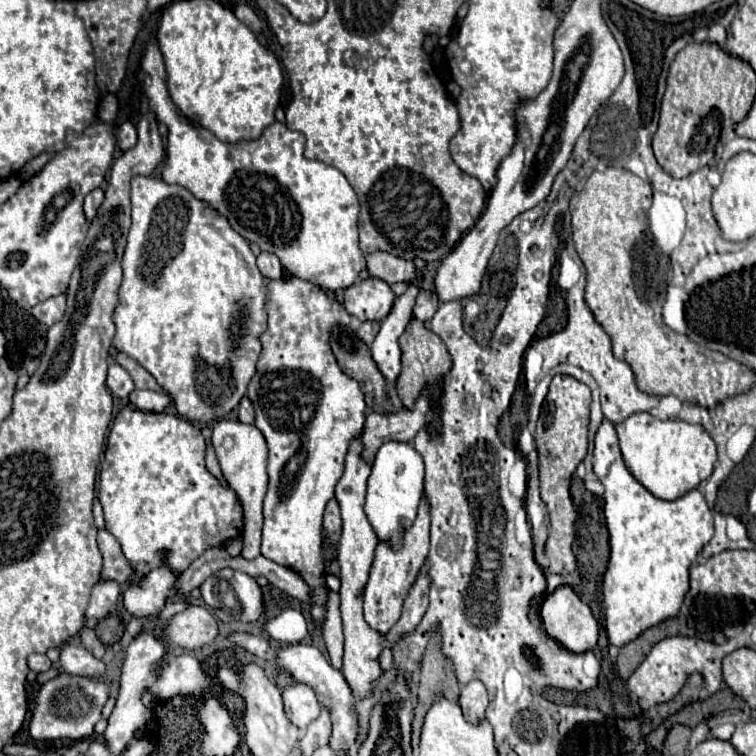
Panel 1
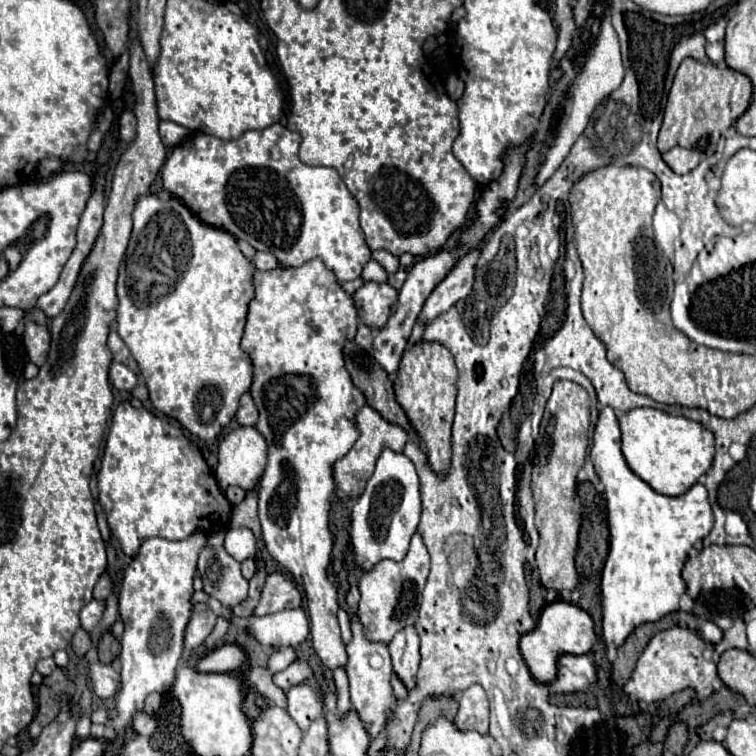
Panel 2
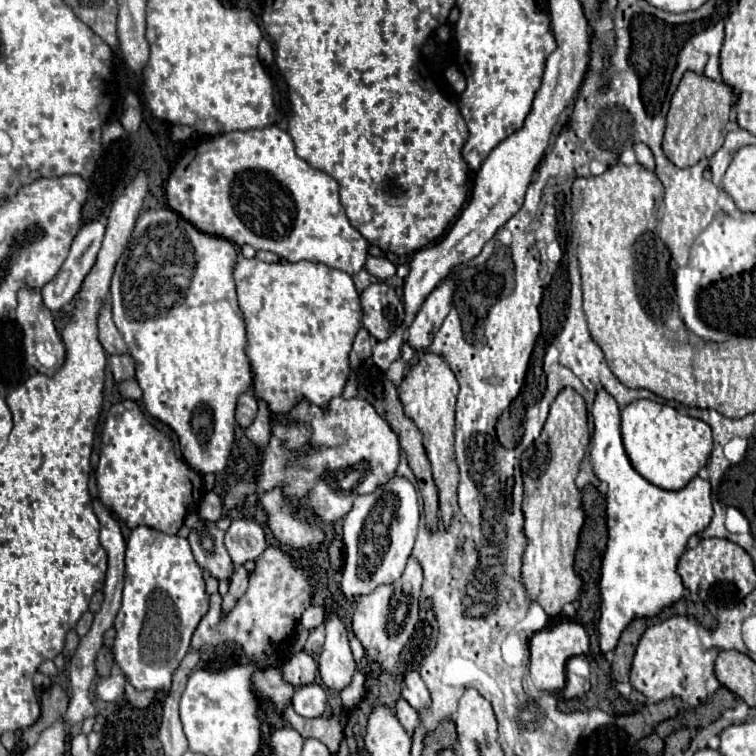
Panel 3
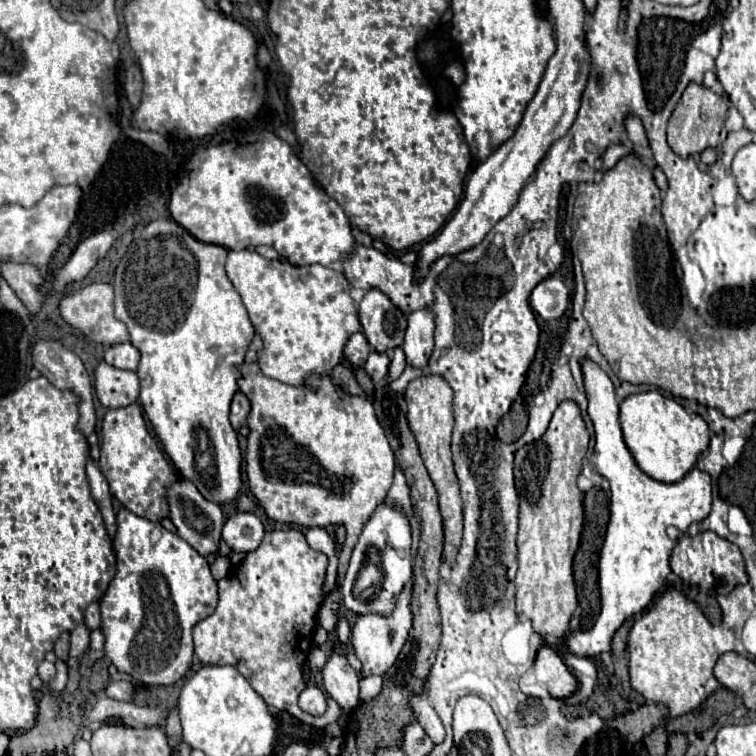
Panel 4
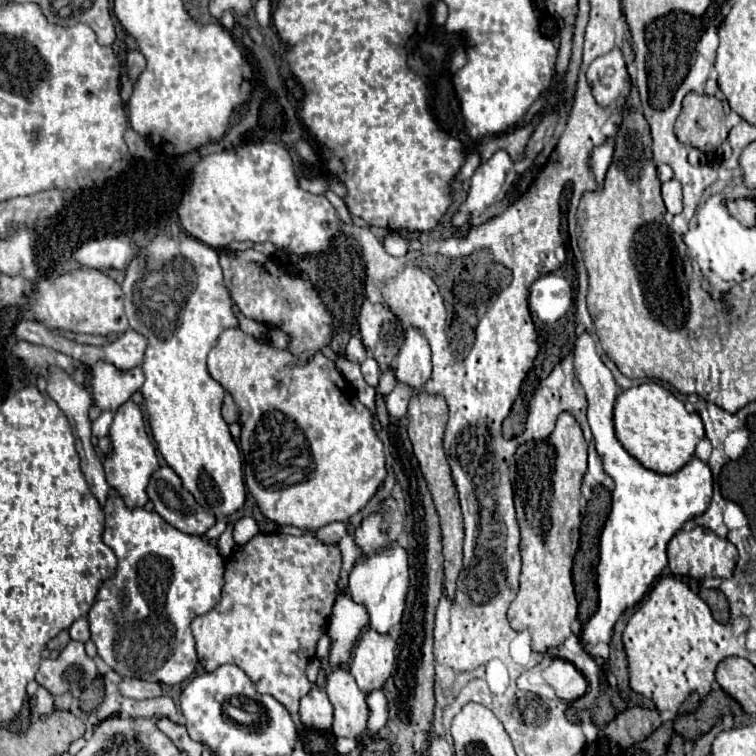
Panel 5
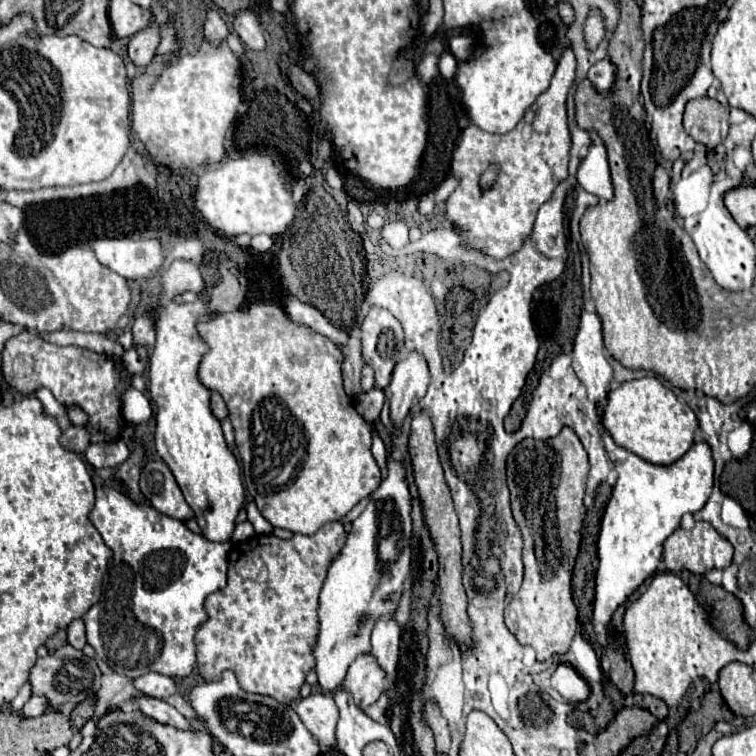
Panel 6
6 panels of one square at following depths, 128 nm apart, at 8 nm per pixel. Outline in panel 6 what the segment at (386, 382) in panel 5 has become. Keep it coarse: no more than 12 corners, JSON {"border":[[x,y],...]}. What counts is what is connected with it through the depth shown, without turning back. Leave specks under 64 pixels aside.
{"border":[[370,390],[358,396],[356,410],[366,422],[380,416],[386,400],[384,390]]}

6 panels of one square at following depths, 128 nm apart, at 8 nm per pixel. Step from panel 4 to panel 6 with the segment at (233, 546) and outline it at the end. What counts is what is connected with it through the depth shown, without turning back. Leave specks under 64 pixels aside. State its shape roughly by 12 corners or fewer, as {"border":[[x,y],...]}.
{"border":[[246,520],[234,528],[232,542],[254,536],[254,526]]}

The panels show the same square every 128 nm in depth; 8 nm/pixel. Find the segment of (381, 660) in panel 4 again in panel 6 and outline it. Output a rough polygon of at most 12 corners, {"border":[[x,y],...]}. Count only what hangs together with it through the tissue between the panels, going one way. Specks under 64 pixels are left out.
{"border":[[372,652],[352,662],[344,688],[366,710],[384,692],[386,672]]}

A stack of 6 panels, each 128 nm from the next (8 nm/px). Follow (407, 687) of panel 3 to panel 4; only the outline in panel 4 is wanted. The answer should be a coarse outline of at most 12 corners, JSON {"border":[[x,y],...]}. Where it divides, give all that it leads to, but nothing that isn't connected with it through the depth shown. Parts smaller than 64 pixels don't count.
{"border":[[426,692],[412,696],[410,706],[432,742],[444,740],[444,726]]}

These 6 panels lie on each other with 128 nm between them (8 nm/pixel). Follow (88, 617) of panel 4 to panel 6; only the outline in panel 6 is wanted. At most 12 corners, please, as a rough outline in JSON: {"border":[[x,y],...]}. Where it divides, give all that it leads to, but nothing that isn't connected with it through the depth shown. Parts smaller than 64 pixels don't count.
{"border":[[74,620],[68,626],[68,644],[78,650],[86,644],[84,622]]}

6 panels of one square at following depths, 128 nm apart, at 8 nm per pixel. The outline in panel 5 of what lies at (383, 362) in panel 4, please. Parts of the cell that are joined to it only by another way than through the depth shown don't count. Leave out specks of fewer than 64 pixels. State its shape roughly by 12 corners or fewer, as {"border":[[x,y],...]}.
{"border":[[372,356],[362,364],[362,376],[370,386],[378,386],[380,366]]}

